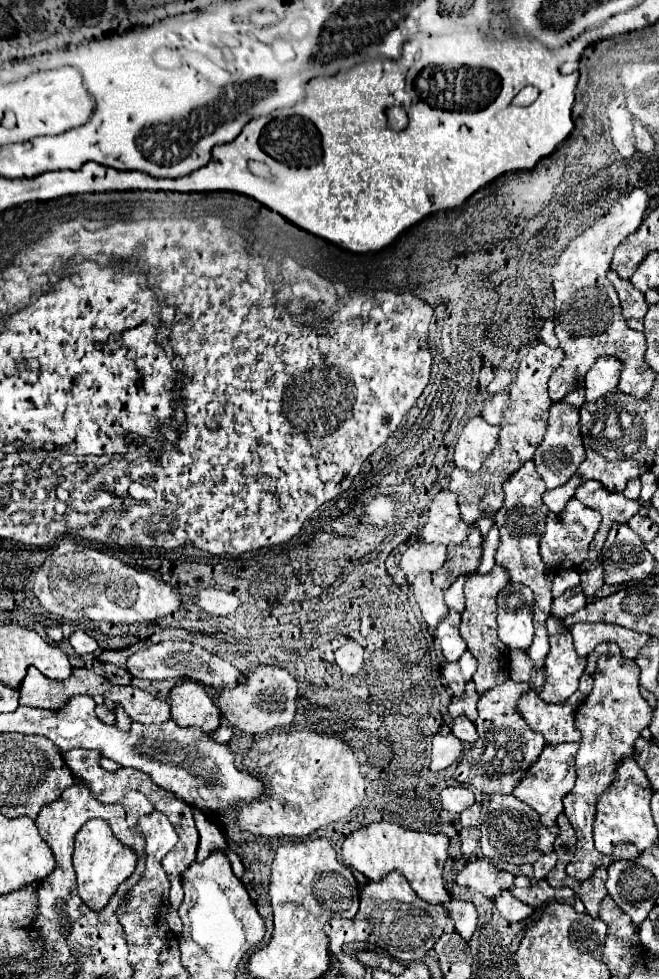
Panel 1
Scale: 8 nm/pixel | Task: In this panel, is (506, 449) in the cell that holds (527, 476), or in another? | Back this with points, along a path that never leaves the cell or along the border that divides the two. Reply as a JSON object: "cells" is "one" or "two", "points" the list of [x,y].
{"cells":"two","points":[[494,517],[504,502],[503,484],[515,472],[518,472],[525,462],[533,459]]}

